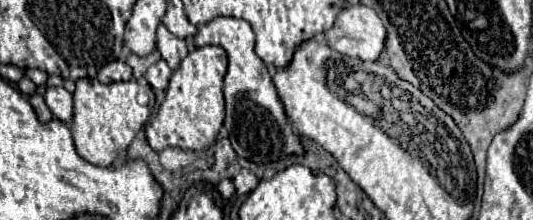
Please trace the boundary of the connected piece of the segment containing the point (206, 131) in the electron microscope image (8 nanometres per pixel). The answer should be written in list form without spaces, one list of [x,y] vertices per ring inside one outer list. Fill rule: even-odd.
[[[221,46],[193,48],[183,58],[171,76],[165,102],[159,106],[157,116],[153,116],[145,126],[145,136],[153,150],[161,152],[169,144],[175,148],[189,148],[199,152],[215,142],[225,118],[223,78],[227,74],[227,64],[229,60]]]

